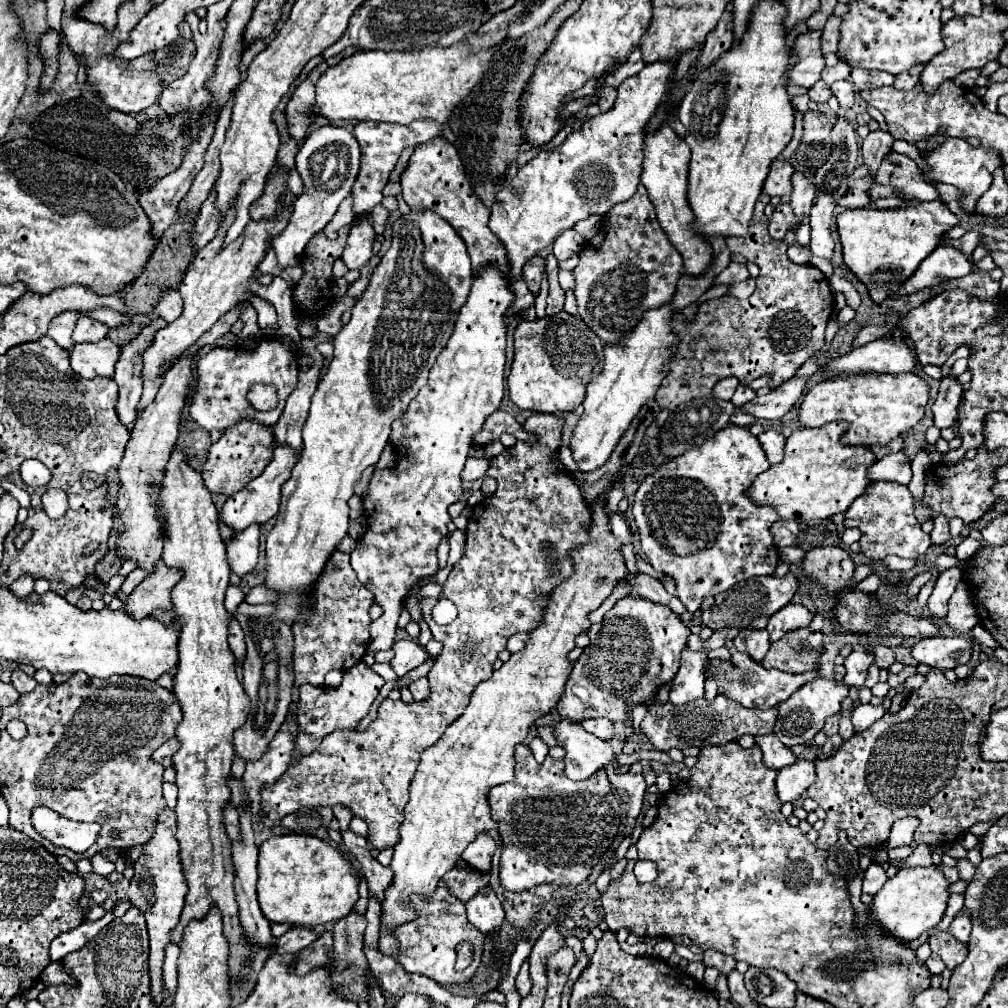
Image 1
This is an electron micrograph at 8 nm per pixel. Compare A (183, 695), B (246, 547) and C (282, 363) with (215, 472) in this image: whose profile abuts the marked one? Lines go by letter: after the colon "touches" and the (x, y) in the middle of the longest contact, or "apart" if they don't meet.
A: touches (205, 484)
B: apart
C: touches (250, 420)

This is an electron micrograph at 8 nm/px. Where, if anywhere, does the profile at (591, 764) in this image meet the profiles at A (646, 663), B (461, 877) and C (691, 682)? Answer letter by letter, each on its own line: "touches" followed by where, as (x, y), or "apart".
A: touches (569, 719)
B: apart
C: apart

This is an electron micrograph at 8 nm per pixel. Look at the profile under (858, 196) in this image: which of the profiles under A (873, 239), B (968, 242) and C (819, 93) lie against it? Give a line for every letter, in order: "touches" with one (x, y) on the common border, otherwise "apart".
A: touches (858, 207)
B: apart
C: apart

